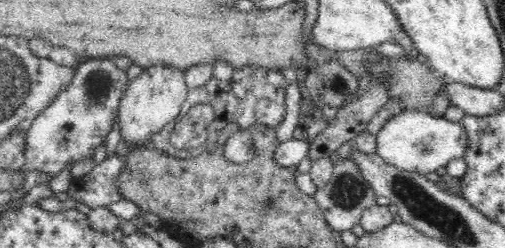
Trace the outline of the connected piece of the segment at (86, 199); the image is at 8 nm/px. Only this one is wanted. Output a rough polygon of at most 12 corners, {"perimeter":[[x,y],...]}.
{"perimeter":[[109,155],[71,181],[69,198],[91,210],[122,200],[122,157]]}

